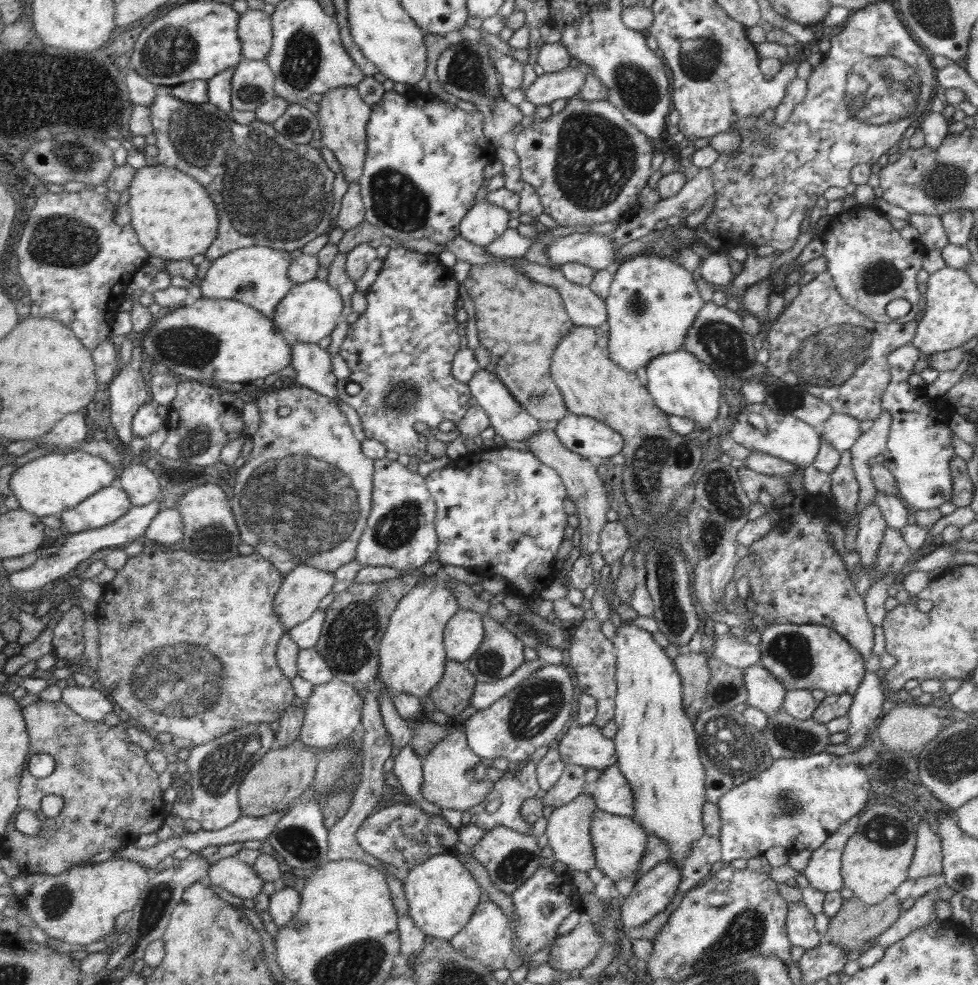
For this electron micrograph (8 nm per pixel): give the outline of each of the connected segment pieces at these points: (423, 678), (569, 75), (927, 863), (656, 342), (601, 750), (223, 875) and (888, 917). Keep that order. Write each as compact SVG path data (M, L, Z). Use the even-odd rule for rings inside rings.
M439 570L427 575L427 582L417 584L396 605L379 650L378 677L382 683L379 688L388 697L405 693L421 699L443 678L448 660L444 649L444 628L460 609L453 590L447 584L448 577Z
M570 67L554 73L537 76L532 85L525 90L525 99L534 106L544 106L559 98L572 99L579 94L586 78L582 67Z
M922 818L917 826L916 847L907 876L916 880L929 874L941 874L943 872L942 861L941 838Z
M642 253L620 262L605 303L609 357L626 372L636 372L661 354L684 350L687 332L705 302L692 273L667 258Z
M574 724L556 744L566 765L576 764L584 769L604 770L618 762L615 741L606 738L598 726Z
M234 855L219 859L209 866L207 875L211 884L221 886L240 899L254 899L265 881L262 880L252 864L238 860Z
M895 893L889 894L880 903L874 905L866 905L860 899L852 897L845 901L841 911L830 917L825 940L850 951L867 946L869 940L876 938L896 922L896 919L902 914L901 905L902 901L896 897Z

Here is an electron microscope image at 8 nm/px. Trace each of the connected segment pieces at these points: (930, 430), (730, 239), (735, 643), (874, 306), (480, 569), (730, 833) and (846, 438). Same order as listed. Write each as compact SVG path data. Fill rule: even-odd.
M912 344L893 350L888 355L891 381L884 391L881 408L892 416L887 447L882 453L884 466L890 470L899 488L896 493L913 510L939 508L944 502L951 502L952 477L948 462L955 455L950 442L950 419L956 408L938 398L932 399L924 388L912 387L908 377L920 358L920 351Z
M876 1L850 12L843 25L844 30L830 37L831 48L828 54L824 55L823 61L818 66L813 67L810 77L807 78L807 91L804 100L794 107L790 118L784 124L780 126L775 125L773 121L767 121L762 115L742 117L733 124L732 127L735 128L736 133L742 137L740 154L719 154L718 160L710 166L712 177L714 177L714 189L716 189L714 207L711 210L711 214L706 218L706 221L693 228L695 237L691 243L691 248L693 243L699 243L714 253L729 252L731 247L739 244L758 247L772 246L775 250L780 251L792 248L796 244L798 236L800 236L802 221L806 218L806 215L811 214L812 207L825 194L824 191L830 187L845 189L851 184L851 171L856 164L868 164L870 167L877 164L878 159L882 155L888 153L890 148L902 140L908 126L912 124L918 125L920 120L928 114L931 96L935 94L935 87L937 86L937 78L935 77L937 69L931 63L930 55L917 43L914 36L909 32L909 29L901 20L897 9L889 1Z
M733 635L718 636L714 642L714 656L722 663L729 666L744 669L754 664L760 664L760 650L752 646L744 638L736 638Z
M875 207L848 210L844 218L840 212L819 236L824 244L828 273L834 280L836 291L850 306L883 323L907 322L919 316L923 295L918 291L916 278L923 269L923 258L927 253L923 243L902 238L900 231L894 229L890 220ZM895 298L908 300L911 309L907 315L891 319L885 308Z
M507 446L472 449L456 462L433 470L425 476L425 485L435 500L435 529L439 561L450 566L476 571L481 577L504 576L511 589L523 599L538 598L554 579L554 556L564 540L566 487L560 475L542 464L531 451L519 451Z
M819 753L800 759L774 759L772 765L758 776L731 788L717 805L721 818L721 861L729 865L734 859L764 855L770 847L782 847L790 854L816 850L843 822L861 813L868 806L871 782L865 771L851 758Z
M833 413L830 419L826 420L821 427L818 429L818 433L822 438L825 438L836 450L840 452L844 450L850 450L852 445L859 442L861 432L860 432L861 422L858 419L848 415L848 414L837 414Z

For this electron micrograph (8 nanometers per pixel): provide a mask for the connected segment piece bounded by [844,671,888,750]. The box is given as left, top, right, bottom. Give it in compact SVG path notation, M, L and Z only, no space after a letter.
M866 672L864 680L853 696L853 704L849 710L849 727L846 730L848 739L844 742L858 750L866 742L866 734L870 734L874 721L880 716L882 706L888 699L881 673Z

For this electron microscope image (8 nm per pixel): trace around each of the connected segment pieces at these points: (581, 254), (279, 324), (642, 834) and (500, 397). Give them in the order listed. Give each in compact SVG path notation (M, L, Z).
M578 233L551 238L547 243L546 254L555 267L569 262L579 262L596 270L607 269L615 260L616 246L609 235Z
M318 279L303 284L296 284L290 292L278 301L278 306L271 316L273 325L291 342L316 342L330 336L336 325L344 319L342 316L343 302L340 293L328 283Z
M594 809L591 822L593 822L590 830L596 859L595 867L602 870L614 883L619 880L636 881L637 870L646 848L647 832L630 817L610 814L600 809Z
M486 369L477 370L476 374L467 382L467 385L471 390L471 395L476 398L477 404L486 412L490 427L495 430L495 434L502 436L505 441L516 440L516 442L526 443L529 438L541 431L542 423L522 408L522 405L510 394L509 388L502 384L495 372Z

